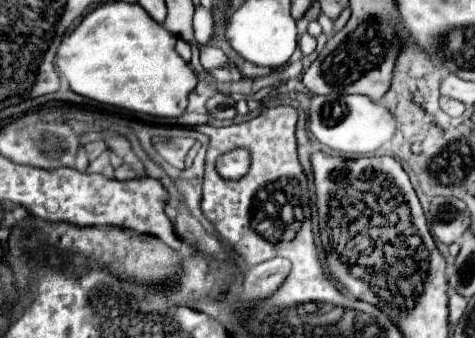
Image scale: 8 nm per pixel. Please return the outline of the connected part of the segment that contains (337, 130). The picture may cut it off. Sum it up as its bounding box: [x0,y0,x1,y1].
[308,95,396,153]

